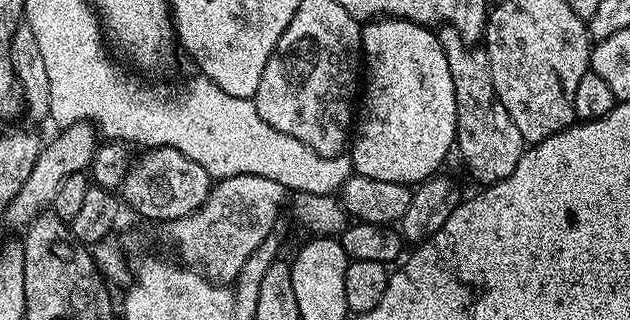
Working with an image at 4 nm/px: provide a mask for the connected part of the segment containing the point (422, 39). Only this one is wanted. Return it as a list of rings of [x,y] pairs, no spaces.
[[[381,17],[361,26],[360,49],[366,82],[350,139],[352,170],[358,175],[374,177],[374,181],[419,185],[441,170],[439,167],[448,154],[453,154],[456,142],[454,81],[450,81],[450,65],[446,65],[446,53],[442,53],[437,32],[423,23],[411,23],[409,19]]]

